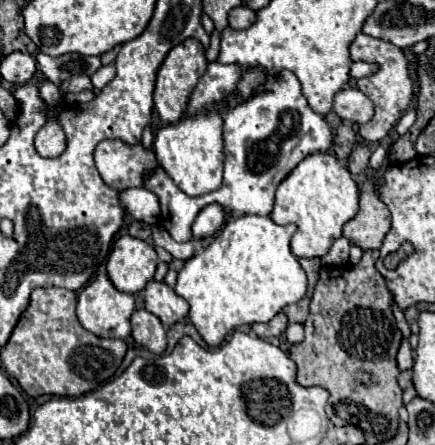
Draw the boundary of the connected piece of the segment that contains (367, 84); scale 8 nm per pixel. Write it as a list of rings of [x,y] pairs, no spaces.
[[[358,34],[356,40],[350,44],[350,60],[354,60],[354,62],[360,60],[360,62],[370,62],[370,64],[380,66],[372,76],[366,76],[366,78],[358,80],[358,90],[374,102],[372,120],[362,124],[358,132],[366,142],[380,142],[388,134],[388,130],[400,120],[402,112],[408,108],[408,104],[412,100],[412,80],[408,76],[406,58],[404,58],[402,50],[396,48],[394,44],[370,38],[366,34]]]

